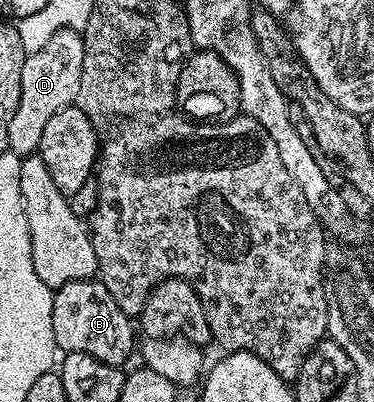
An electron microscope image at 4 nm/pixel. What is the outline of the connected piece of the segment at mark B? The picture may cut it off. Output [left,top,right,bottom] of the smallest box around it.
[50,279,138,366]

